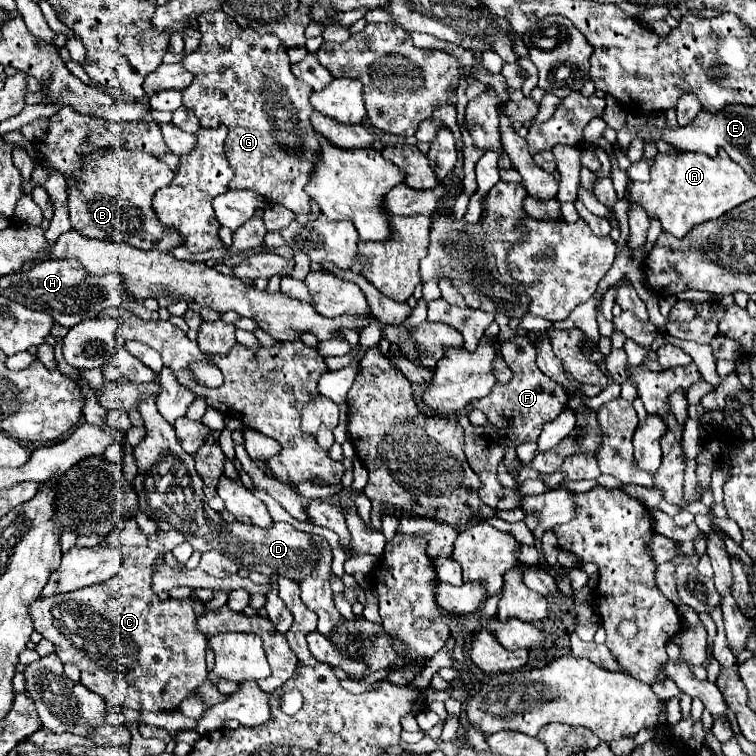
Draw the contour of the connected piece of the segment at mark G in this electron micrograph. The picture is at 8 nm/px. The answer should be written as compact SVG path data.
M208 11L198 17L198 23L202 41L198 49L182 61L182 65L194 75L192 85L184 89L184 105L194 109L202 127L214 127L218 123L228 127L226 157L234 171L230 189L252 189L294 213L308 215L310 197L306 195L304 185L310 181L318 157L318 139L308 119L314 111L308 101L312 87L306 87L306 83L292 75L288 51L276 35L262 35L250 27L240 27L224 11Z

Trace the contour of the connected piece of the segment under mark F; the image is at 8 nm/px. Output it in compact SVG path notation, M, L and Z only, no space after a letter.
M518 335L518 337L512 337L504 343L500 343L500 353L512 373L512 379L508 383L498 383L496 387L492 387L490 395L472 403L472 407L480 409L486 415L488 425L494 429L494 433L486 431L490 427L470 425L464 435L464 439L466 439L464 453L466 453L470 467L478 473L478 477L482 481L480 499L494 509L516 509L516 507L520 507L522 497L520 497L518 489L508 489L498 483L498 465L504 459L506 449L518 447L528 441L536 441L542 431L542 425L548 421L554 421L566 409L568 395L562 387L558 387L558 383L550 381L536 367L536 361L534 361L536 351L534 351L534 345L528 339L528 335Z

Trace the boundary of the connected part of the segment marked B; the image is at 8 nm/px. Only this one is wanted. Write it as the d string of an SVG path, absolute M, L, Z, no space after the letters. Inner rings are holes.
M120 147L88 155L86 167L74 175L74 183L66 185L72 229L82 237L122 241L138 249L168 251L180 245L178 233L166 229L152 209L154 193L160 187L166 187L172 177L174 173L164 161L144 151L130 151Z

